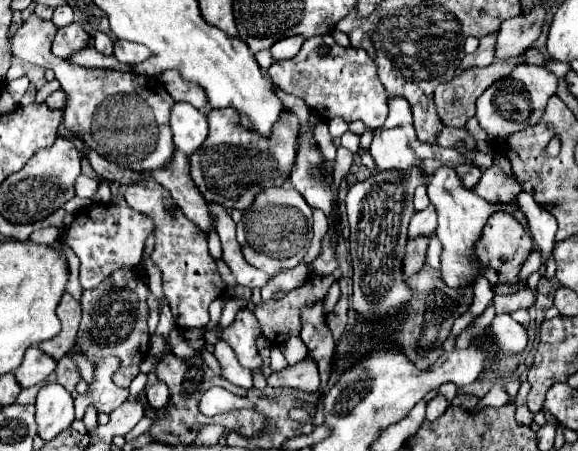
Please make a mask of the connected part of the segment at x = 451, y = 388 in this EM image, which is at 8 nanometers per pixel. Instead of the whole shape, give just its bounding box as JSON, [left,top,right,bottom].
[423,383,457,402]

